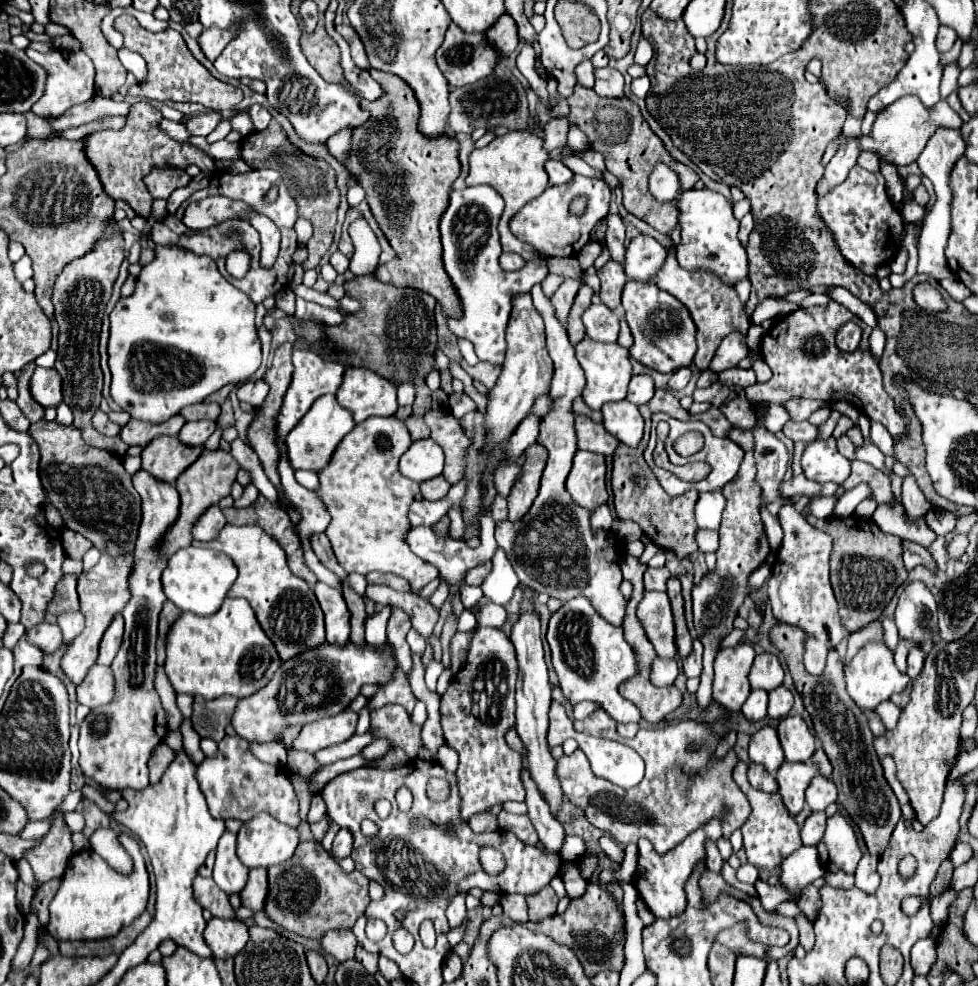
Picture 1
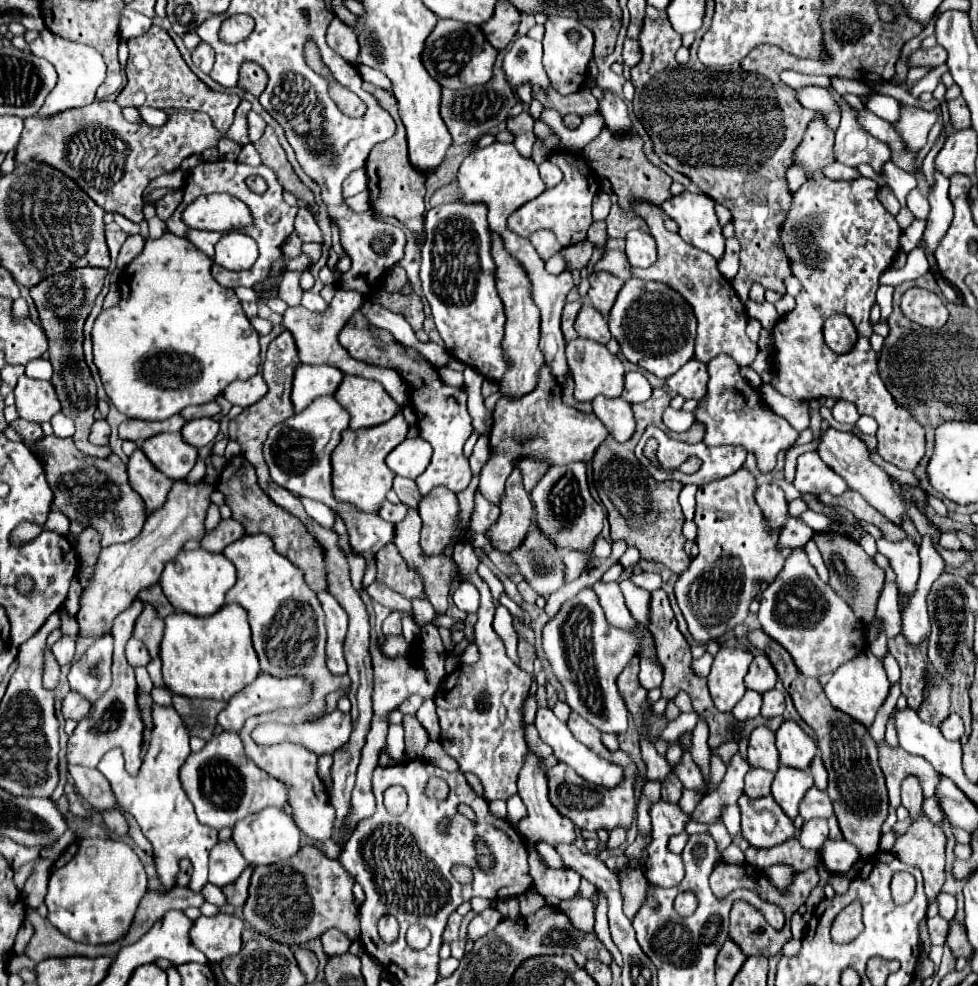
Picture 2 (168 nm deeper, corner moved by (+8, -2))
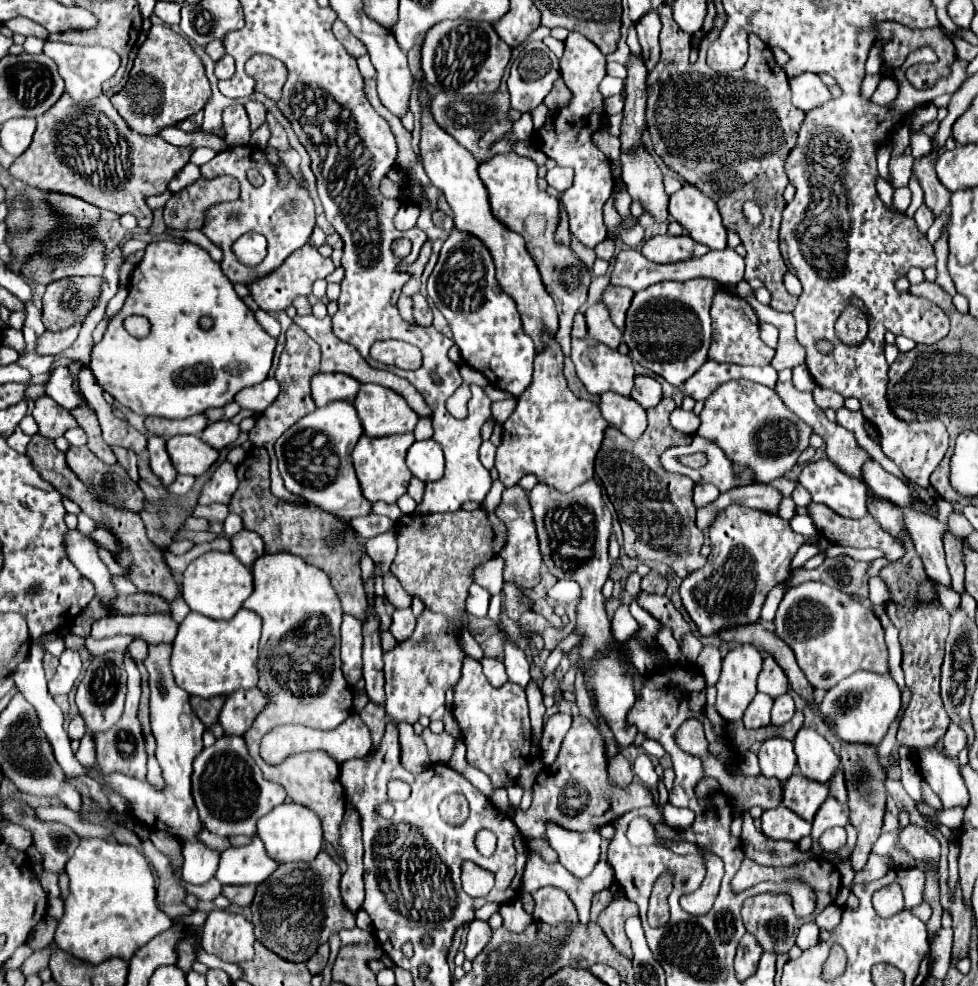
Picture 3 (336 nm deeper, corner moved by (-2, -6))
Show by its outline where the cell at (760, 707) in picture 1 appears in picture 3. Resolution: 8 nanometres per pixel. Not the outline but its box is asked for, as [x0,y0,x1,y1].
[742,694,772,728]

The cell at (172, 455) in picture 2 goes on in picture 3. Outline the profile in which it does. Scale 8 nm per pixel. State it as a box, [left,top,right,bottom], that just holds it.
[166,436,218,476]

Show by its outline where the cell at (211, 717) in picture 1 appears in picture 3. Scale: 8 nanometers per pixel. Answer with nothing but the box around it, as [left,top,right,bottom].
[192,696,224,726]

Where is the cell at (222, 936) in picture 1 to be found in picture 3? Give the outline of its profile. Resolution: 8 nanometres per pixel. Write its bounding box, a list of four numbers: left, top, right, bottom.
[200,910,254,962]

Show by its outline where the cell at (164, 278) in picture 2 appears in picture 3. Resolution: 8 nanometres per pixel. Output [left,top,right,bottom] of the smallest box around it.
[90,240,276,418]

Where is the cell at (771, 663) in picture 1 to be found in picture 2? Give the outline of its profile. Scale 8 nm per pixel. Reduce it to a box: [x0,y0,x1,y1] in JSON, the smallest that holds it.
[746,654,778,694]

